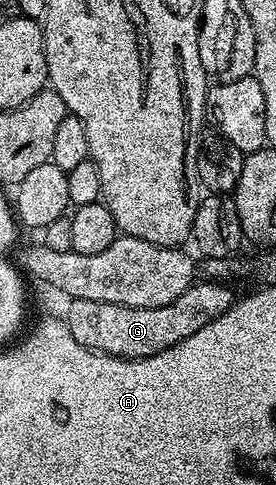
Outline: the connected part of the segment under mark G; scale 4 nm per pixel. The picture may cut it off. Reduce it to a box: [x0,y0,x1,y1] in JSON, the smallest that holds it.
[65,280,232,358]

